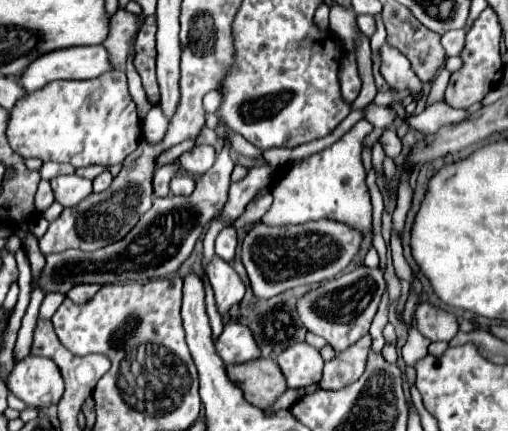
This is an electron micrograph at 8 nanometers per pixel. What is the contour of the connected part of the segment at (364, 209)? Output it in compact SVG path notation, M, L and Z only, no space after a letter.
M361 119L335 145L331 145L319 153L313 153L305 159L299 159L293 165L279 169L273 179L273 185L271 185L275 201L273 201L271 209L263 215L261 223L265 223L265 225L301 225L301 223L309 223L309 221L317 221L317 219L333 219L333 221L345 223L347 227L353 227L355 231L361 231L363 235L369 233L371 231L371 197L369 197L369 189L365 183L367 171L361 161L361 145L363 145L363 139L372 131L373 125L367 119Z

